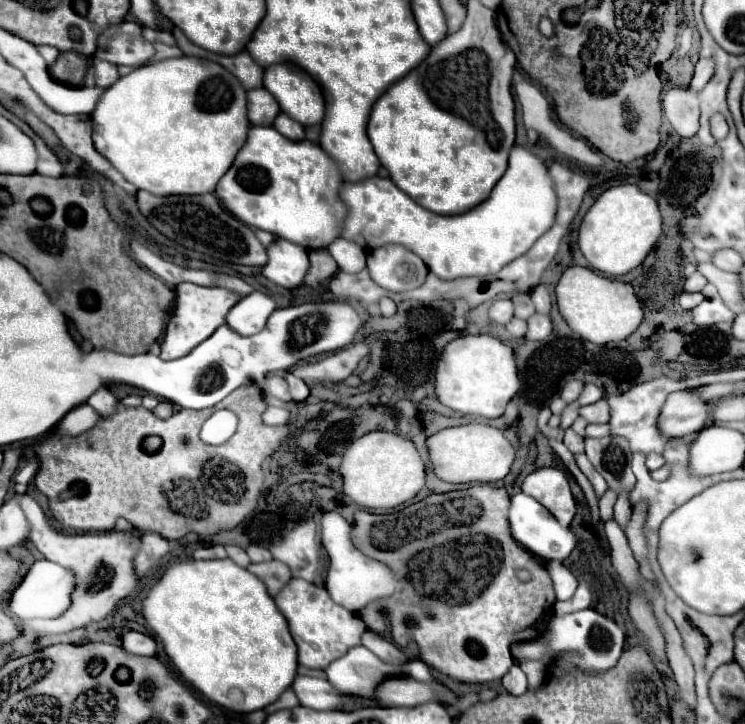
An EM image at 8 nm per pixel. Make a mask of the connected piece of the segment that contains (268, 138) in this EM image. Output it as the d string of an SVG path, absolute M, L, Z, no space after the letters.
M252 126L246 146L238 152L234 166L222 176L216 186L218 200L242 222L260 230L274 230L278 238L286 238L294 244L300 244L310 250L324 250L342 234L342 224L348 216L348 208L340 198L340 188L344 178L336 162L322 150L320 144L310 140L290 140L284 138L272 126Z

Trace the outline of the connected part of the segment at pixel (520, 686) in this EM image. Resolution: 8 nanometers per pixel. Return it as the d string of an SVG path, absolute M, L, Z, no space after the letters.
M512 666L504 676L502 676L504 689L514 696L520 696L528 690L528 680L526 674L520 670L520 666Z

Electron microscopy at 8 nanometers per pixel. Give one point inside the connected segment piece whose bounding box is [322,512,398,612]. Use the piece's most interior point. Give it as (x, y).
(354, 580)

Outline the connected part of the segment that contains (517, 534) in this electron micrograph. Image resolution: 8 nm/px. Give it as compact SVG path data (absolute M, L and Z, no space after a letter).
M524 492L512 496L512 506L510 506L510 512L508 512L508 520L510 520L510 528L512 528L514 538L526 550L530 550L538 558L542 558L544 562L566 560L566 556L570 556L570 552L578 544L578 538L576 538L576 534L574 534L574 530L570 526L562 526L538 500L530 498Z

